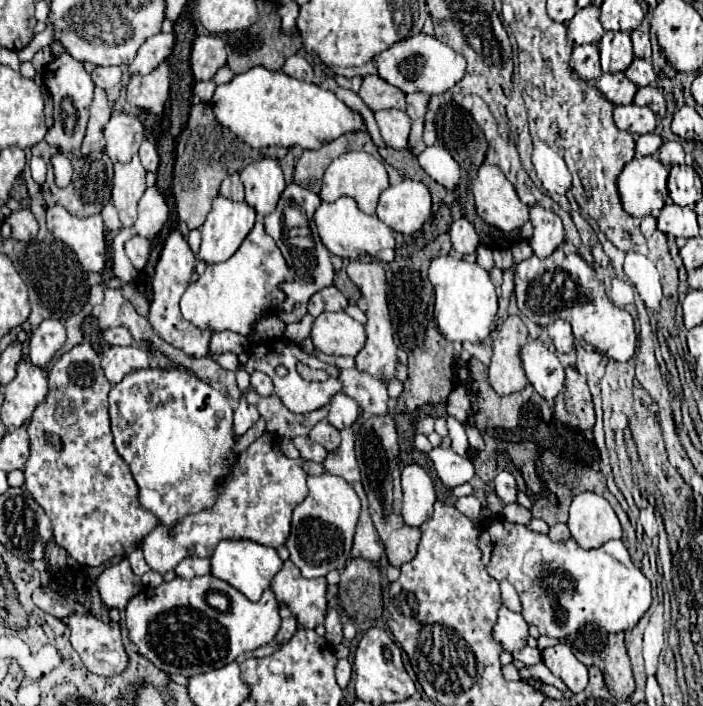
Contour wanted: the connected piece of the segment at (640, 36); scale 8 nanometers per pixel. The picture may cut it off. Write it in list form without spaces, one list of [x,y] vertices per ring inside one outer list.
[[[632,30],[632,44],[634,44],[634,54],[638,58],[650,60],[652,48],[650,48],[650,36],[644,34],[642,30]]]

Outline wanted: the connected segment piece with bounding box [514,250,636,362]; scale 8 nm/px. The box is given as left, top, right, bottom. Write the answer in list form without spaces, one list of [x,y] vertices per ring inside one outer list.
[[[556,250],[544,260],[530,256],[516,264],[514,290],[518,308],[532,322],[548,326],[556,318],[564,318],[572,324],[576,340],[586,340],[588,344],[600,348],[608,358],[618,362],[628,362],[632,358],[636,348],[634,320],[624,308],[616,308],[608,300],[604,284],[598,282],[592,266],[588,266],[582,256],[564,254],[564,250]]]

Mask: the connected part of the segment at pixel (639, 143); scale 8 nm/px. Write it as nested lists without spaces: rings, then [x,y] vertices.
[[[644,134],[636,138],[636,152],[642,156],[652,156],[658,152],[658,148],[662,146],[662,138],[658,134]]]

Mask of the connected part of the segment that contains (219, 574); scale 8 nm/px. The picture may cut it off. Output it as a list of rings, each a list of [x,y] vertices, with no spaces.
[[[222,540],[216,546],[216,550],[210,558],[210,564],[212,564],[212,576],[228,582],[230,586],[240,590],[252,602],[260,600],[262,592],[266,588],[270,588],[272,578],[282,568],[282,560],[278,558],[274,548],[268,548],[268,546],[250,542],[250,540],[236,540],[236,542],[234,540]]]

